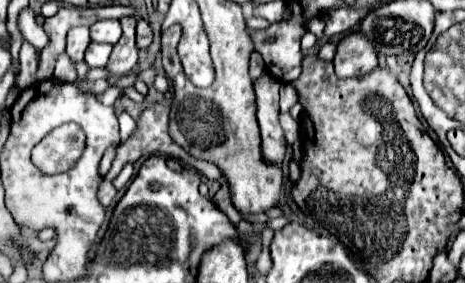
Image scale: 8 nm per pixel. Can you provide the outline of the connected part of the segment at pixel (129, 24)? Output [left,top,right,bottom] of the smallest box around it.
[107,18,139,78]

